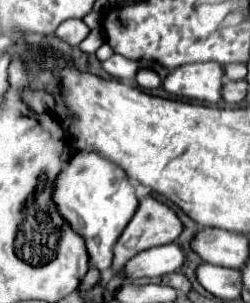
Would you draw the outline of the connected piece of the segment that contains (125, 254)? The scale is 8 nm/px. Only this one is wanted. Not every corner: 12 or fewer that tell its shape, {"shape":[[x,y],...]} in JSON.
{"shape":[[152,195],[114,247],[110,273],[146,249],[176,241],[182,221]]}

